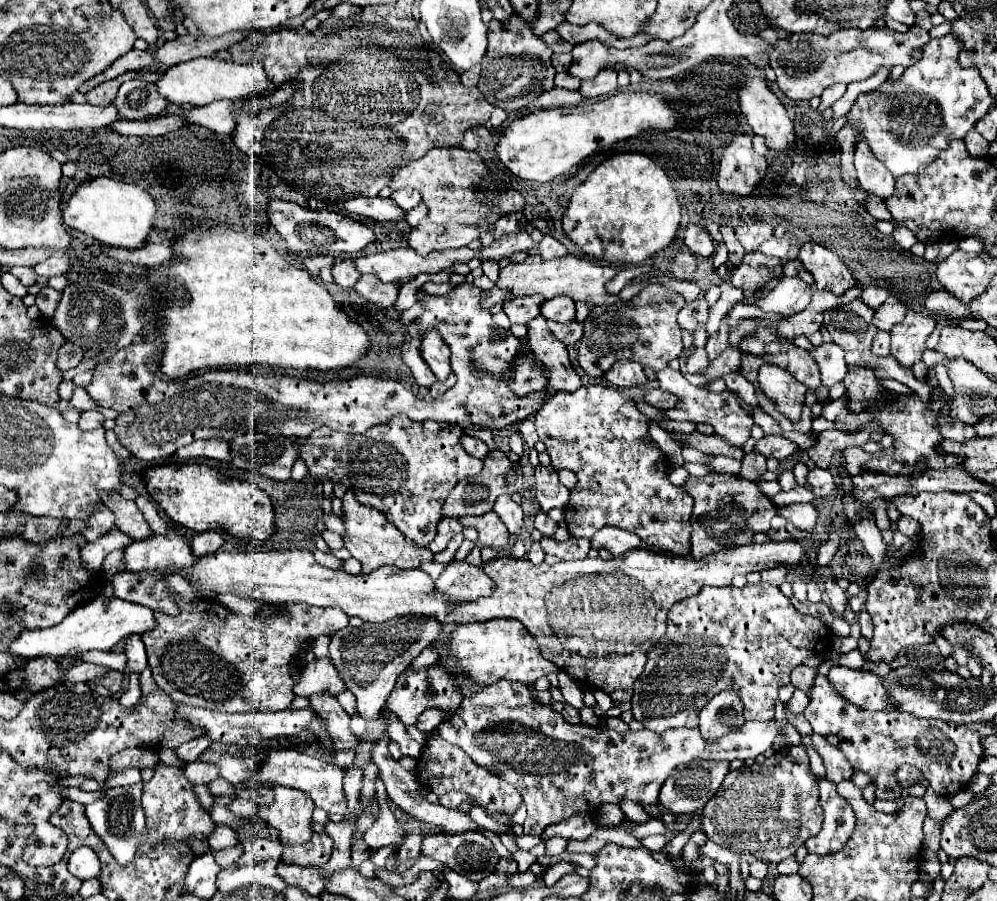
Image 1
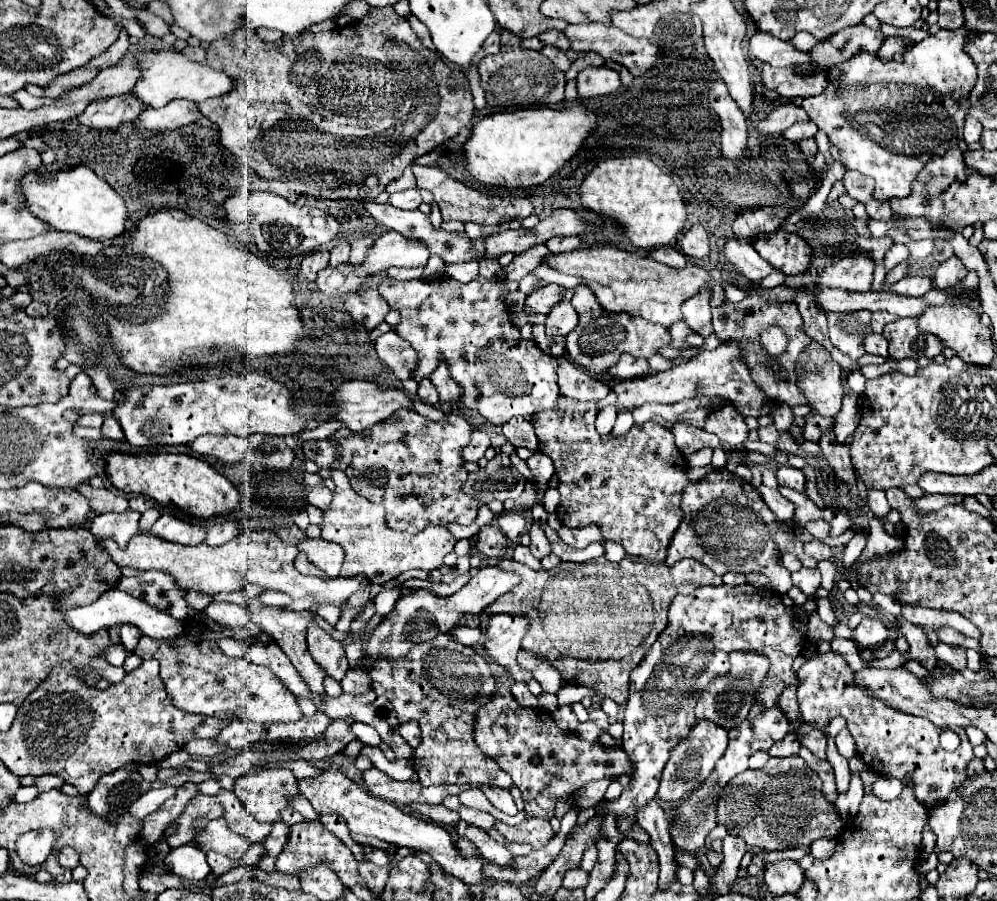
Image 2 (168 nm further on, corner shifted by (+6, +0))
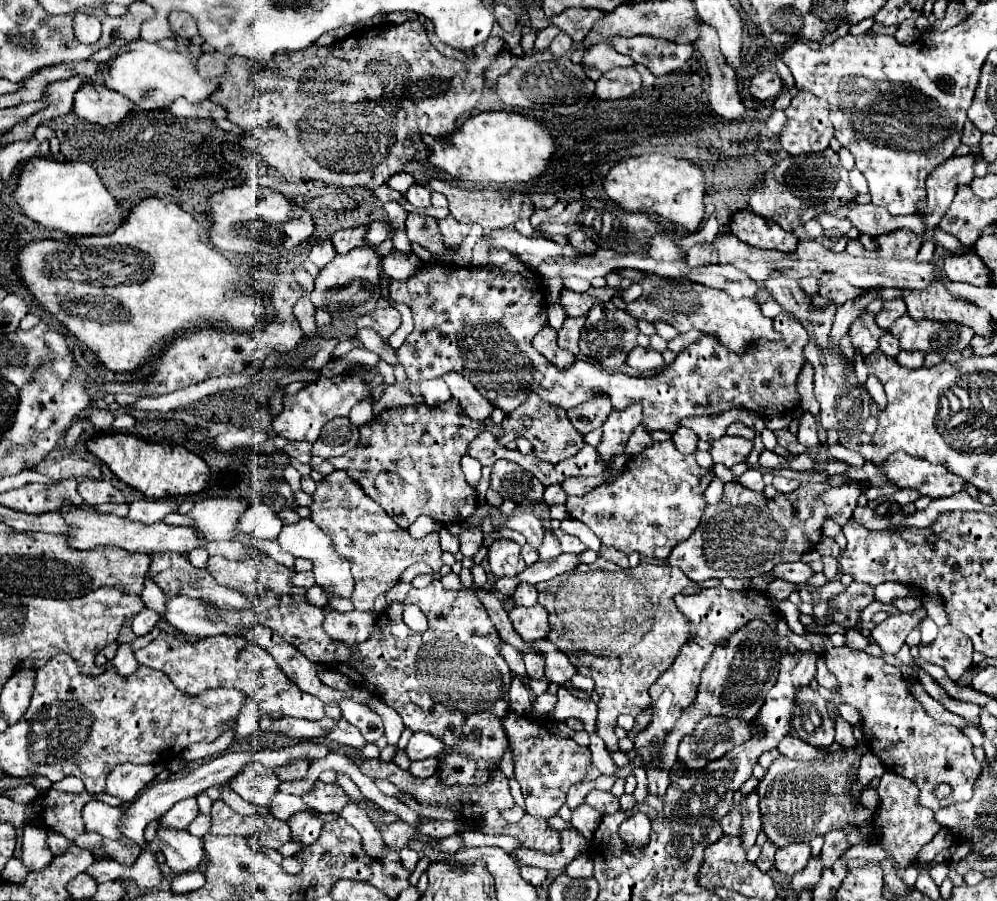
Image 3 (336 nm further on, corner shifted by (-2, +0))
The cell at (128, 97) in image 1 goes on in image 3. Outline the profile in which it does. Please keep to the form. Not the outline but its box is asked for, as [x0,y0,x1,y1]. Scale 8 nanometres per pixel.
[74,85,132,125]

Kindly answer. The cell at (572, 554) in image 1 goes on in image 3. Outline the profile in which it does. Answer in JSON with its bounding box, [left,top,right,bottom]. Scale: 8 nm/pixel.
[500,509,544,549]

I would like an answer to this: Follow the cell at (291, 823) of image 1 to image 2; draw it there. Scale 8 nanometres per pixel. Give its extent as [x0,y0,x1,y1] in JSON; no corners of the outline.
[234,769,298,823]

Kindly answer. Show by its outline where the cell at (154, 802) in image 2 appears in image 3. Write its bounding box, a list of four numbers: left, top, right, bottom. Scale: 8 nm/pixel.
[84,801,128,841]

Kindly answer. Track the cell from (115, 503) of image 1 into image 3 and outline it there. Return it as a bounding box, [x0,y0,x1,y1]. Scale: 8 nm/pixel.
[78,479,126,505]

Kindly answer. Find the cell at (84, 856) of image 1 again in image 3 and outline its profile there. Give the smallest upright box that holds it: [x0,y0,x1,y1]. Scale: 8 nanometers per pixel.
[48,831,70,855]

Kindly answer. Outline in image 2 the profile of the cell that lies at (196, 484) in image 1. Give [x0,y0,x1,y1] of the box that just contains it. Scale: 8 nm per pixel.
[104,451,240,519]

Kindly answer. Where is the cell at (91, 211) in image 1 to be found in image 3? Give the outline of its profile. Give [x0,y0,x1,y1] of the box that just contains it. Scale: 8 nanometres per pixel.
[14,157,122,235]

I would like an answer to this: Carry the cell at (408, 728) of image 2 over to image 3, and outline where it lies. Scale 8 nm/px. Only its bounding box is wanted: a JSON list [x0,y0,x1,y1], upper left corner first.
[406,731,442,761]

